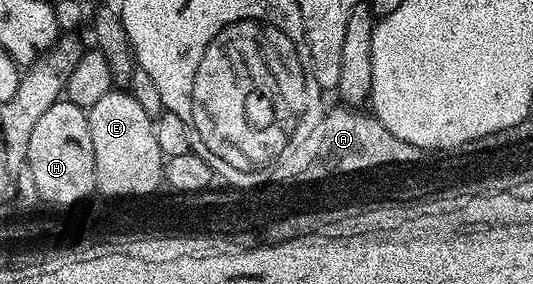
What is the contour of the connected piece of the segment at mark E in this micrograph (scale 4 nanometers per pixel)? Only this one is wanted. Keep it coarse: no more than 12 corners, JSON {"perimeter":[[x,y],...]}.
{"perimeter":[[131,92],[87,110],[96,188],[147,198],[166,158]]}

